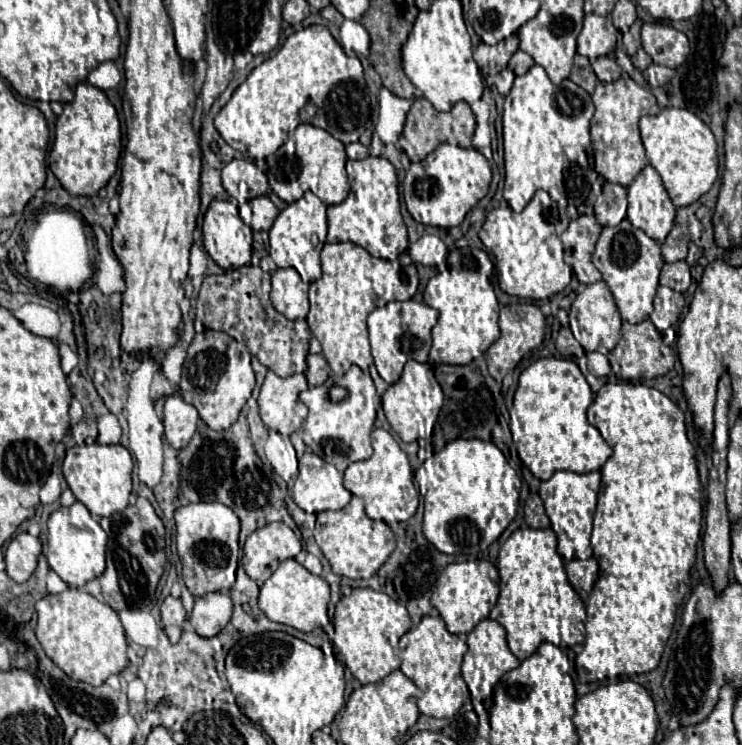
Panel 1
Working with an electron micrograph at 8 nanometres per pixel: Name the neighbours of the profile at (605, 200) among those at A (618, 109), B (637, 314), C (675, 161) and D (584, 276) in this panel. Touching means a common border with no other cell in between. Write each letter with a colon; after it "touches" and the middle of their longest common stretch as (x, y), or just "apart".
A: touches (615, 183)
B: touches (614, 225)
C: apart
D: touches (597, 220)

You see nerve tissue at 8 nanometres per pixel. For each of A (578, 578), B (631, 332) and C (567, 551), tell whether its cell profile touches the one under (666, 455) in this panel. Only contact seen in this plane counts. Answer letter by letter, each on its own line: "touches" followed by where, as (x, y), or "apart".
A: touches (596, 577)
B: touches (635, 381)
C: touches (594, 513)

